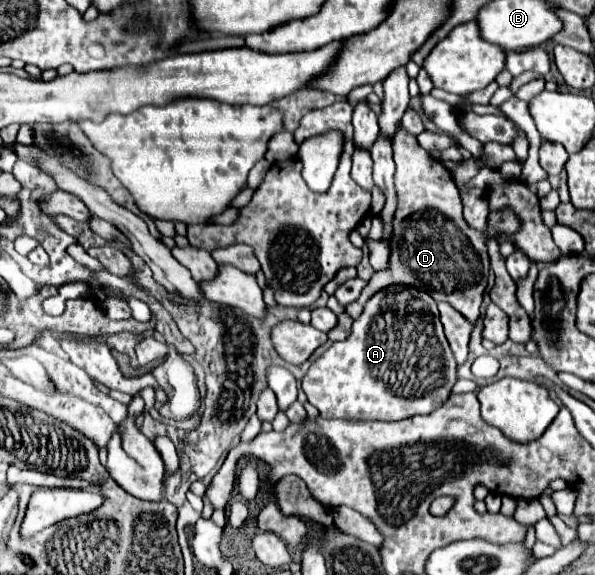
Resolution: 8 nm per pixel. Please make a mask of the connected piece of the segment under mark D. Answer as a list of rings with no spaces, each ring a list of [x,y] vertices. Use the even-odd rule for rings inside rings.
[[[399,129],[397,131],[397,137],[392,140],[392,149],[393,149],[393,159],[396,166],[396,171],[394,175],[394,182],[397,191],[397,217],[395,217],[395,221],[393,221],[393,237],[391,237],[391,259],[389,259],[389,269],[387,271],[377,271],[373,277],[371,277],[371,281],[369,281],[369,285],[365,285],[365,289],[361,291],[361,295],[359,295],[359,299],[357,301],[353,301],[353,303],[349,303],[347,307],[345,307],[345,313],[347,315],[351,315],[353,319],[357,319],[359,315],[361,315],[361,311],[363,311],[363,305],[365,305],[365,301],[373,295],[373,293],[377,293],[379,289],[383,289],[383,287],[387,287],[387,285],[395,285],[395,283],[401,283],[401,285],[413,285],[413,287],[419,287],[419,289],[425,289],[435,301],[447,301],[449,305],[453,305],[461,315],[465,315],[465,319],[467,321],[471,321],[471,323],[475,323],[477,319],[479,319],[479,309],[481,309],[481,303],[483,303],[483,291],[485,291],[485,287],[487,287],[487,277],[489,277],[489,255],[487,252],[487,238],[491,237],[496,239],[499,235],[513,235],[513,233],[517,233],[519,231],[519,227],[521,227],[521,219],[509,209],[509,207],[505,207],[505,209],[499,209],[499,211],[491,211],[491,216],[488,216],[488,227],[487,231],[477,231],[477,229],[471,229],[467,223],[465,223],[465,219],[463,219],[463,213],[461,213],[461,201],[459,201],[459,193],[457,193],[457,187],[455,187],[455,181],[453,181],[453,175],[451,175],[451,171],[449,169],[445,169],[443,165],[441,165],[441,161],[437,163],[437,159],[433,159],[430,157],[428,152],[419,146],[419,141],[417,141],[417,137],[415,135],[411,135],[411,133],[407,133],[405,129]],[[441,187],[447,187],[447,189],[451,189],[451,187],[455,187],[455,197],[439,197],[439,193],[441,193]]]

